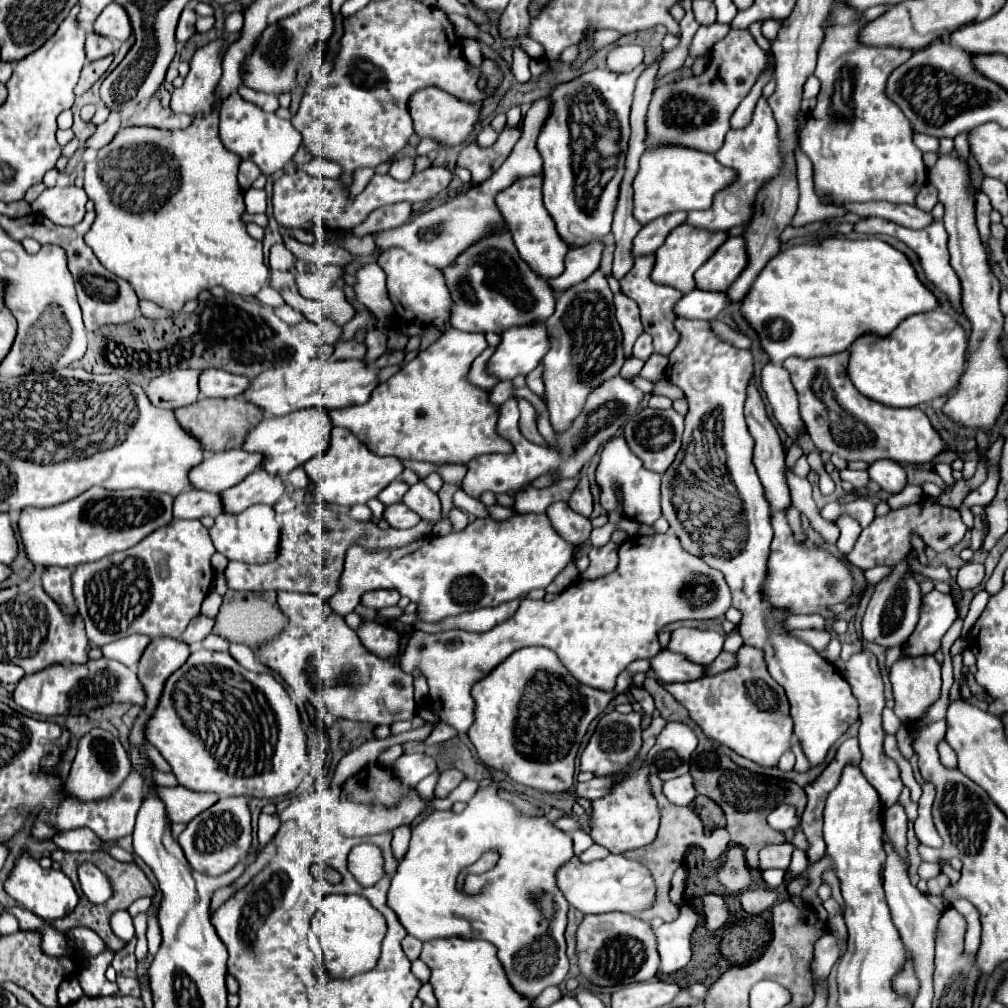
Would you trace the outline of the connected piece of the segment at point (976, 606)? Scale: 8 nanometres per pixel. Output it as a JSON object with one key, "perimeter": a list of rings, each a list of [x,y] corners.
{"perimeter":[[[985,590],[978,592],[971,601],[969,611],[963,621],[963,627],[961,630],[961,637],[967,638],[969,630],[972,628],[973,624],[977,621],[983,610],[985,609],[990,594]]]}

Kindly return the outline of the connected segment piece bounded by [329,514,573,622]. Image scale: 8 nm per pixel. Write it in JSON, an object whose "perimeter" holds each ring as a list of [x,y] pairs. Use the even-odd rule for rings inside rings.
{"perimeter":[[[519,514],[509,520],[475,520],[463,532],[447,536],[425,536],[417,542],[411,542],[401,548],[383,548],[383,550],[365,550],[363,546],[349,546],[345,554],[345,570],[341,578],[341,590],[329,598],[329,606],[347,616],[361,602],[361,594],[377,588],[397,590],[401,596],[407,596],[417,604],[417,616],[423,622],[441,622],[447,616],[459,616],[487,606],[499,606],[513,598],[535,588],[547,588],[553,578],[573,560],[573,546],[565,542],[557,530],[551,526],[547,514]]]}

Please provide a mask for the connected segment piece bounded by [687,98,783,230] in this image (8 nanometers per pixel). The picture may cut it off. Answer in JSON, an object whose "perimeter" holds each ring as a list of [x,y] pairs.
{"perimeter":[[[761,98],[755,106],[753,120],[741,128],[741,130],[729,130],[725,136],[725,144],[721,150],[715,154],[715,158],[737,172],[735,180],[723,188],[721,192],[715,194],[713,204],[709,210],[697,210],[689,212],[687,224],[697,226],[697,228],[709,228],[709,230],[729,230],[733,226],[743,226],[753,220],[755,212],[755,200],[767,182],[771,182],[783,168],[783,158],[781,158],[781,140],[779,140],[779,126],[773,118],[773,110],[769,108],[767,100]]]}

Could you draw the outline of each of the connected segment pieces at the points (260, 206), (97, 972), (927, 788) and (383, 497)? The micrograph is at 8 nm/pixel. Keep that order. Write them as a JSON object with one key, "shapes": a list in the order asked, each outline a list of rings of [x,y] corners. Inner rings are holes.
{"shapes":[[[[247,190],[245,192],[245,206],[249,214],[261,214],[267,207],[267,195],[265,190]]],[[[105,950],[103,954],[87,962],[85,970],[79,976],[79,984],[85,996],[113,996],[117,992],[117,984],[105,978],[105,970],[111,964],[111,956],[113,952]]],[[[923,784],[921,788],[923,788],[923,794],[921,794],[921,800],[919,800],[919,818],[915,822],[915,834],[917,834],[919,842],[923,842],[923,844],[927,844],[931,848],[941,848],[943,840],[937,834],[933,818],[931,818],[935,788],[933,788],[933,784]]],[[[395,480],[395,482],[391,482],[383,492],[379,492],[377,500],[379,500],[383,506],[389,506],[389,504],[401,502],[401,498],[403,498],[403,494],[405,494],[405,490],[407,490],[407,488],[409,488],[409,486],[407,486],[405,482]]]]}

